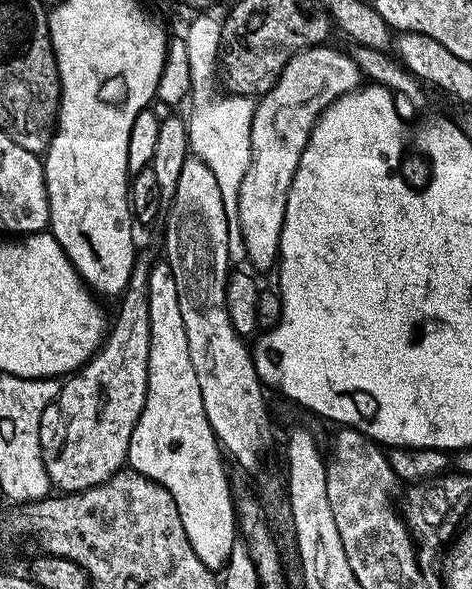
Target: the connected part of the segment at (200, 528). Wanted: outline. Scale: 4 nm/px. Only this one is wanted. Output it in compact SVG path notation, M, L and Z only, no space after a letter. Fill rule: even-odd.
M155 263L151 266L147 302L151 324L147 394L145 407L129 439L127 465L141 475L153 479L158 485L165 487L169 495L173 495L173 503L177 503L177 511L181 514L181 527L185 527L185 535L189 535L189 543L193 551L197 551L197 559L201 559L201 563L205 563L205 567L212 571L219 571L231 558L233 543L237 539L233 485L227 482L227 469L223 466L224 454L211 429L212 420L205 415L205 403L201 403L201 386L197 383L197 371L193 371L193 359L189 359L189 339L185 339L185 323L181 323L177 283L173 283L171 269L165 263Z

